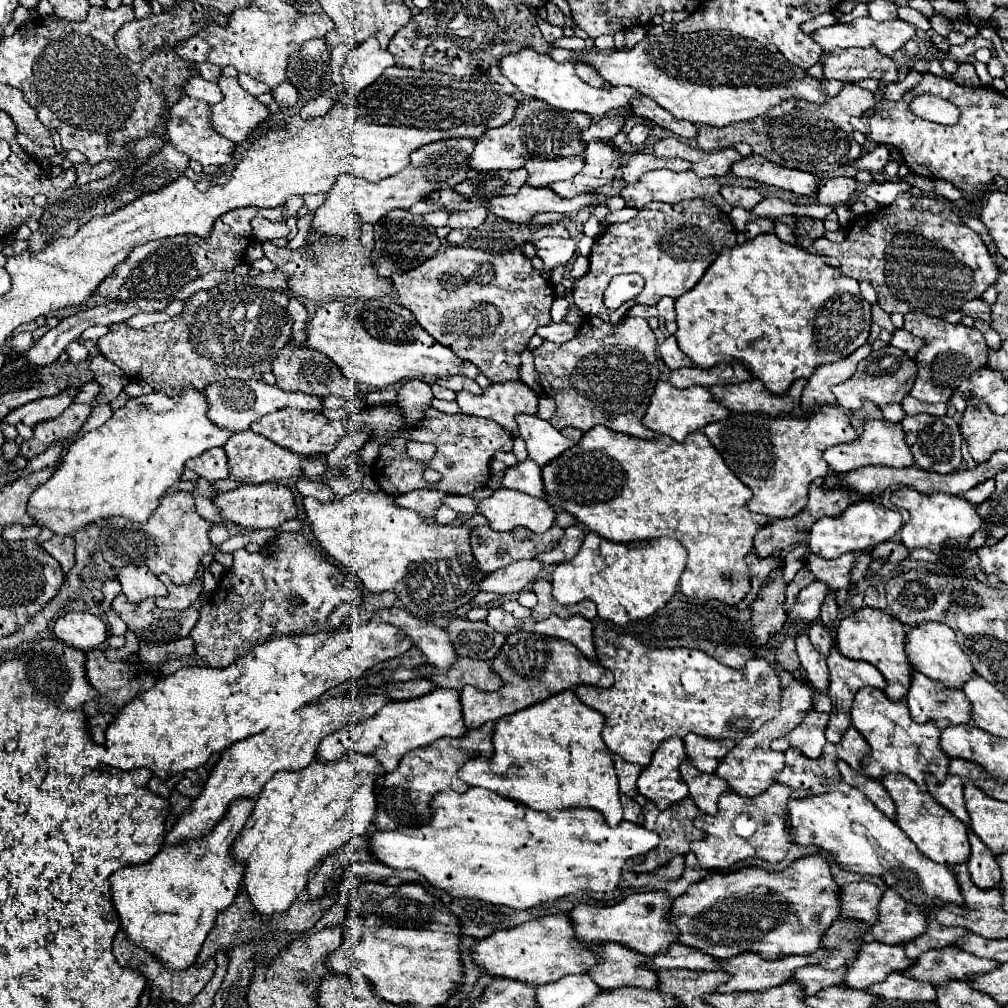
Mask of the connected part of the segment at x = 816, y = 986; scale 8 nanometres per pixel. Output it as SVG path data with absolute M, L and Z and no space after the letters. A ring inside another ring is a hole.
M812 965L812 967L802 967L796 971L794 979L800 981L806 987L806 995L814 995L826 987L832 985L840 985L846 977L846 967L844 969L836 969L836 971L828 971L820 965Z

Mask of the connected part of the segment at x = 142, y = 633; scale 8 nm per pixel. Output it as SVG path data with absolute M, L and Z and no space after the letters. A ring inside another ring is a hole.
M124 595L114 599L114 611L122 617L128 629L134 631L138 643L162 645L188 637L198 621L198 609L194 607L186 611L168 611L160 609L154 599L132 605Z

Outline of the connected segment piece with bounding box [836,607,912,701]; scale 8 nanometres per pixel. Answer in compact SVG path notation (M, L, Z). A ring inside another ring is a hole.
M864 607L840 621L840 627L836 631L836 647L848 659L860 659L872 663L886 677L888 699L900 701L908 693L910 675L912 675L912 665L908 663L904 653L904 637L906 637L904 625L898 619L892 619L892 615L880 609Z

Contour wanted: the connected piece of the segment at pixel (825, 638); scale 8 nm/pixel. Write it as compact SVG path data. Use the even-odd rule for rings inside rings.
M812 623L812 625L810 625L810 629L808 629L808 637L810 637L812 645L816 647L816 651L820 651L822 655L828 655L828 653L830 653L834 641L832 641L830 633L828 633L820 623Z

